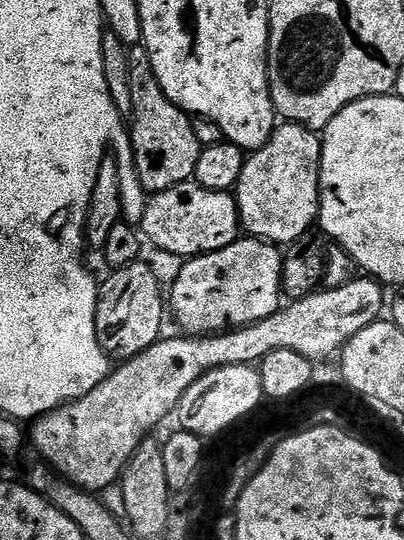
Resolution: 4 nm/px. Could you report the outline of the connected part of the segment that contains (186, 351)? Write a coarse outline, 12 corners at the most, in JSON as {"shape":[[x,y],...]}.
{"shape":[[383,283],[319,288],[251,326],[163,337],[28,442],[102,492],[209,370],[315,364],[383,317]]}

